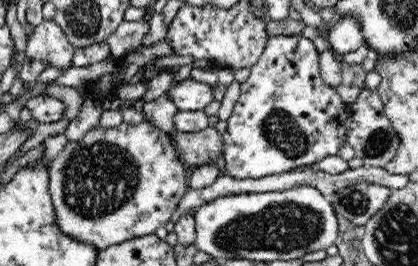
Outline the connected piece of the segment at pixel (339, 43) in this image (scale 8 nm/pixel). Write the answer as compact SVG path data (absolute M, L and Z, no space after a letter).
M342 17L335 20L328 33L331 50L337 57L354 53L365 43L359 17Z

